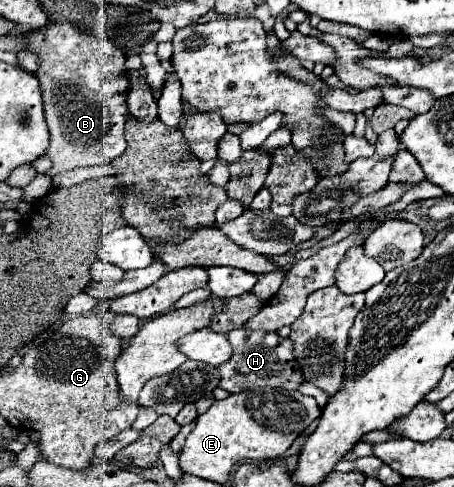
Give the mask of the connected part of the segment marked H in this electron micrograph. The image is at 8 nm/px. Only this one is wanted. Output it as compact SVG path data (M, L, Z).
M234 329L226 333L226 339L232 345L232 357L224 365L218 367L220 381L218 387L228 393L240 393L254 387L282 387L288 391L294 391L304 379L302 371L294 365L292 355L292 341L282 339L276 333L262 333L262 331L244 331Z

